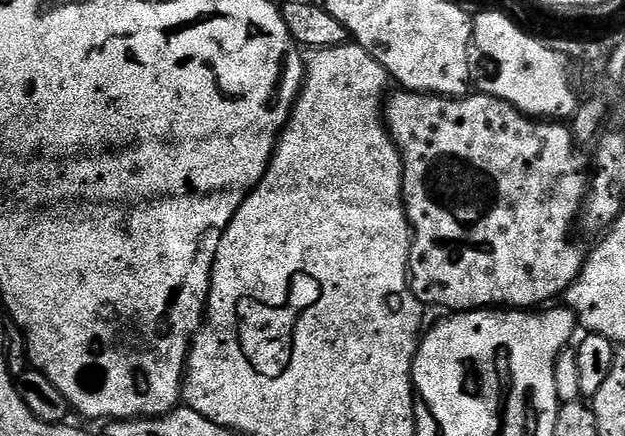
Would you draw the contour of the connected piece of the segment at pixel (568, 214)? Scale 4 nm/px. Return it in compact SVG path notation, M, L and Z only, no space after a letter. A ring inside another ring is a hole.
M398 89L397 94L390 93L383 107L383 121L388 129L389 134L393 138L393 142L397 145L397 151L401 154L401 167L403 168L403 184L401 185L401 197L405 199L405 215L409 221L409 229L411 231L411 241L409 243L409 287L413 295L419 299L426 307L442 306L445 312L468 312L471 310L480 310L482 308L541 308L552 298L560 299L565 291L569 289L569 285L581 275L581 269L585 266L587 257L586 251L581 251L579 247L573 243L573 226L578 225L581 216L581 205L585 202L585 194L589 191L590 175L587 173L587 154L584 154L577 145L578 139L575 137L572 129L568 125L562 124L557 120L538 120L530 118L529 115L519 112L511 104L507 104L503 100L499 100L490 94L482 94L480 92L470 92L464 98L444 98L438 94L417 94L413 90Z

